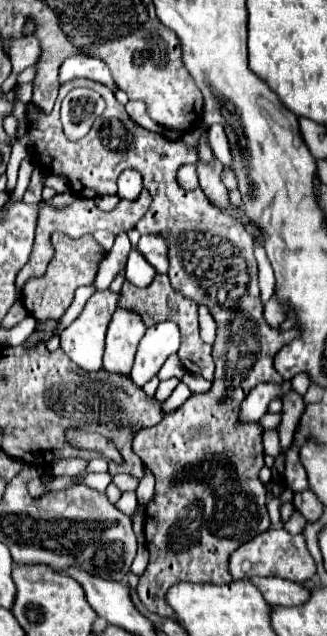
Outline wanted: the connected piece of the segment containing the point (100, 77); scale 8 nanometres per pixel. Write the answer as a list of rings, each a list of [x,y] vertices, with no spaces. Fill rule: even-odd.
[[[84,55],[68,57],[60,67],[60,83],[66,83],[76,77],[98,81],[112,91],[118,89],[112,75],[110,75],[110,69],[106,67],[104,61],[100,61],[100,57],[84,57]]]

